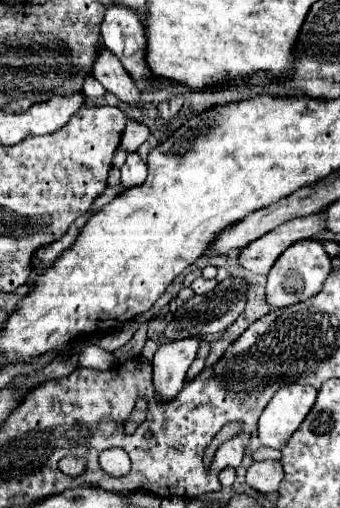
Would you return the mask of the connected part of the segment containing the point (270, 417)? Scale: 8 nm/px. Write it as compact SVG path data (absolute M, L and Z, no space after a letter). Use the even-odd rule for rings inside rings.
M291 383L281 387L259 417L261 443L277 451L285 447L285 441L293 435L293 431L297 431L301 421L313 409L315 399L317 391L309 385Z

